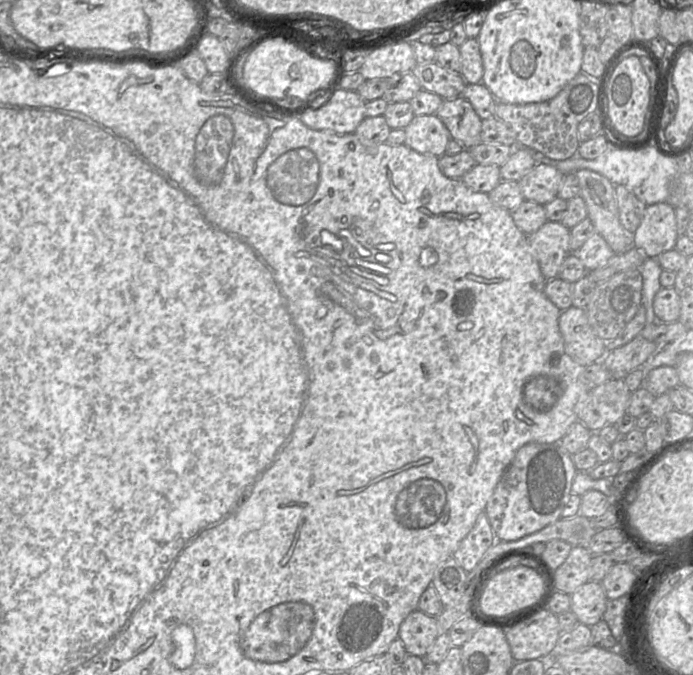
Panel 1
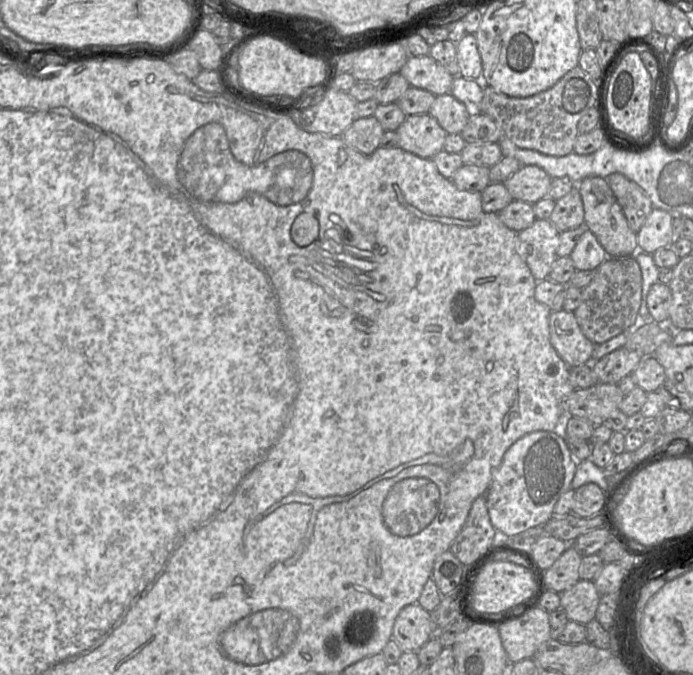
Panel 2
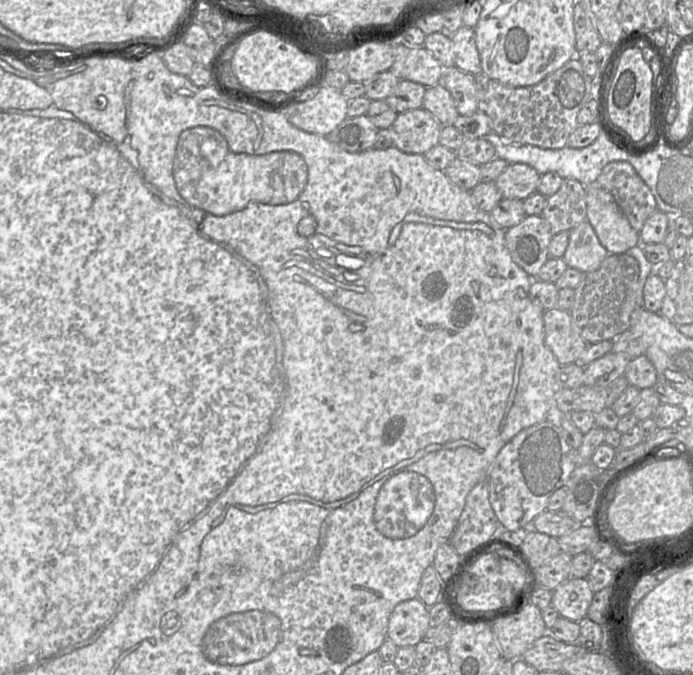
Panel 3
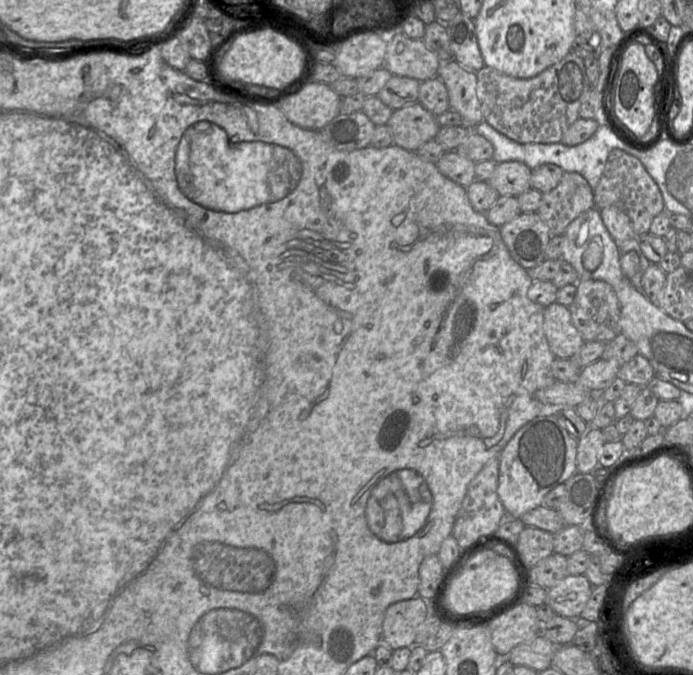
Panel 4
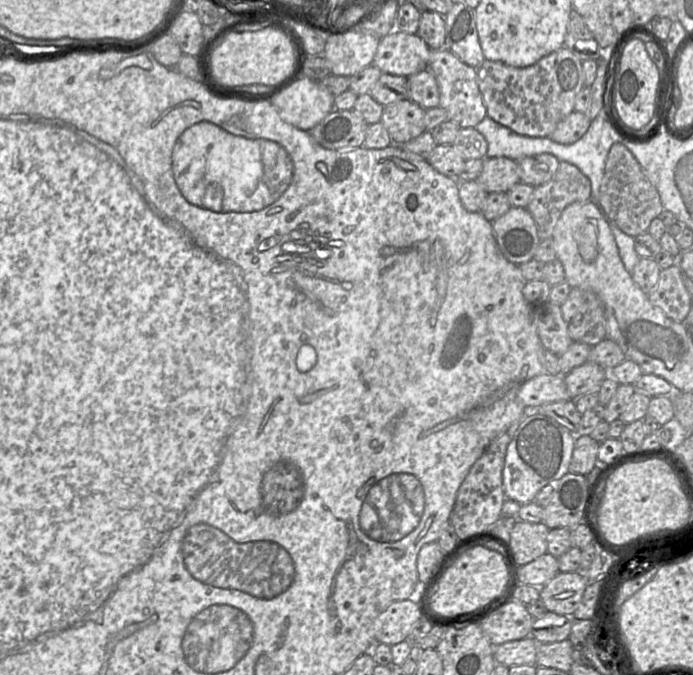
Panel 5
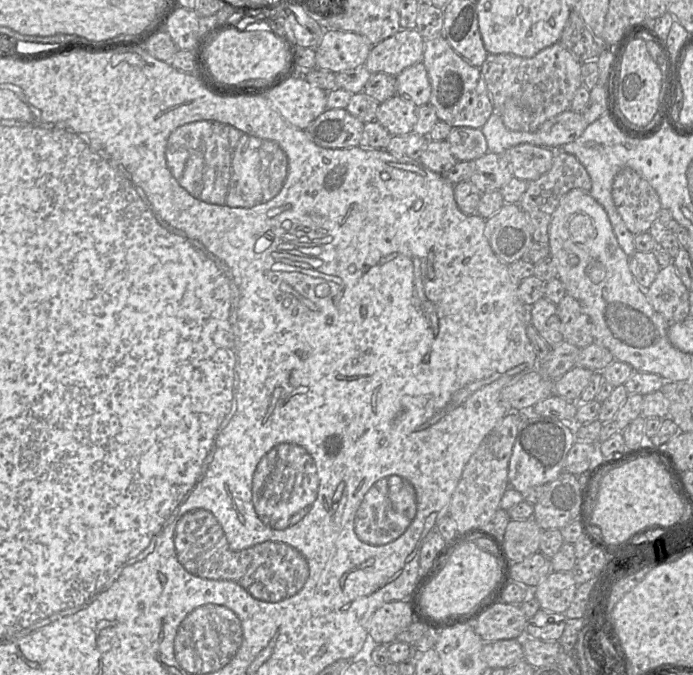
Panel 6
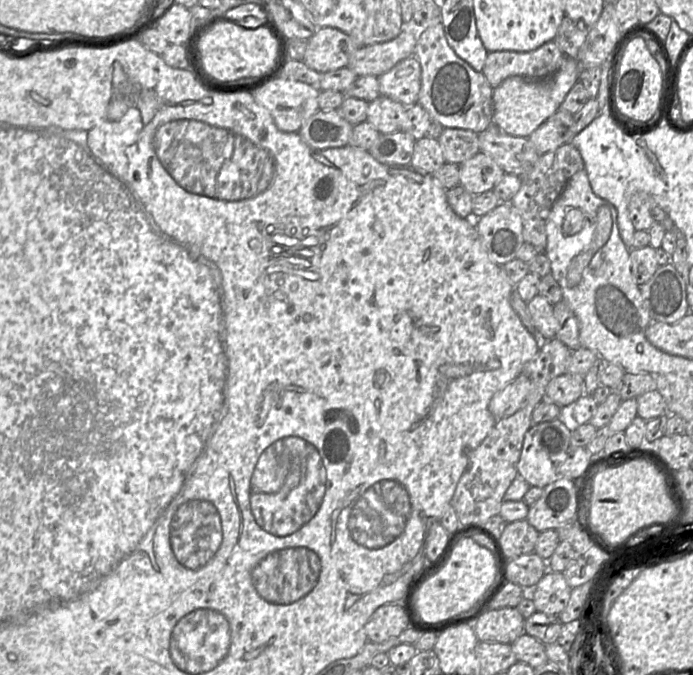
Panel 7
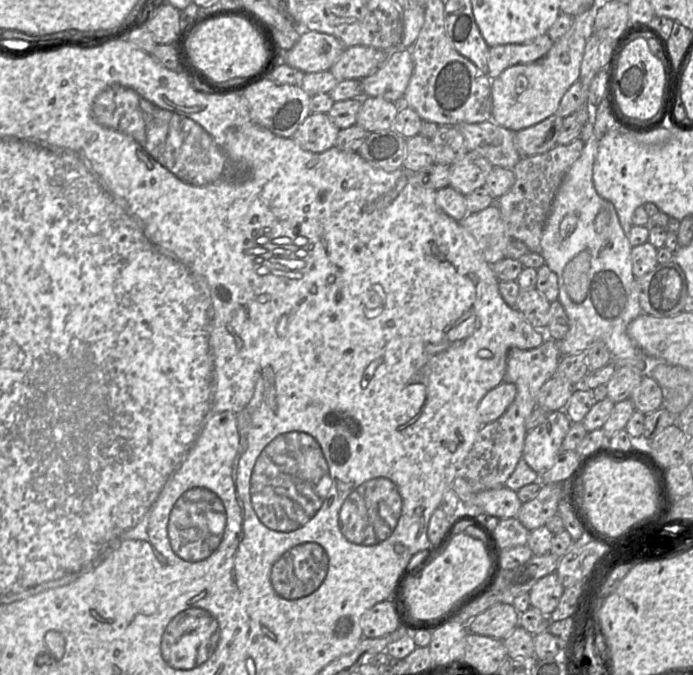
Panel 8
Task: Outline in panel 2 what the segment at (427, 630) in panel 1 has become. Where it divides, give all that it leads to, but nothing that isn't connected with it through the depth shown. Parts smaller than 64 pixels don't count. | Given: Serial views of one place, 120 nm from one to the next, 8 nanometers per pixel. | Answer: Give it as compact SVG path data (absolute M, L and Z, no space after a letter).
M418 603L404 607L392 631L402 652L417 652L431 638L431 615Z

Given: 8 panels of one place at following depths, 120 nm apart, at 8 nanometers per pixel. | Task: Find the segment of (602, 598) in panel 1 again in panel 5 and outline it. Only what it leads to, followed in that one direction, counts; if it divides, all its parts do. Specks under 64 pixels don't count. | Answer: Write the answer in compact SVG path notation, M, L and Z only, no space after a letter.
M559 572L540 587L540 599L547 611L572 616L586 587L585 579L577 572Z

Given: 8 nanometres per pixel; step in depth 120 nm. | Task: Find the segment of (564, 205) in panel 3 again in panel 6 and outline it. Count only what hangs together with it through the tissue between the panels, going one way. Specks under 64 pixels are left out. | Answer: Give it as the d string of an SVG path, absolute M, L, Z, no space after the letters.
M558 149L554 151L551 169L540 178L527 182L528 187L519 202L519 206L530 219L534 242L548 244L549 224L561 198L574 188L580 188L589 192L592 185L590 176L582 163L574 155Z

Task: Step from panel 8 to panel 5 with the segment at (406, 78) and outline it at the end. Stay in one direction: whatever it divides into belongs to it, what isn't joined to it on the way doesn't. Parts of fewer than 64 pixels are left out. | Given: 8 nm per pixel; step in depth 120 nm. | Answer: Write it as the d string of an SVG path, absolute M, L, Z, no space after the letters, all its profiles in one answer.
M429 69L422 70L407 78L408 98L424 109L438 107L440 93L437 80Z

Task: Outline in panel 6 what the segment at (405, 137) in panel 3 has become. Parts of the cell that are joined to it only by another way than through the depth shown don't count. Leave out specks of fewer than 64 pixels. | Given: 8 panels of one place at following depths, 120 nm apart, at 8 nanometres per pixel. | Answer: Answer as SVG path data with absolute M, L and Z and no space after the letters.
M395 95L379 104L376 121L392 136L413 132L417 122L418 107L410 100Z

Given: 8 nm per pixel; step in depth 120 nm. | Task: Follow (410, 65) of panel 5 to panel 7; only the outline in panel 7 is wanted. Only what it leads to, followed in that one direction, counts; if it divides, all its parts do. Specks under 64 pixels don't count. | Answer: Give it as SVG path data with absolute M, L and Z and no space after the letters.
M412 20L411 24L404 24L404 29L396 38L387 42L359 47L350 57L347 68L353 71L358 77L367 75L379 77L391 70L400 61L414 55L416 42L417 28L415 30Z

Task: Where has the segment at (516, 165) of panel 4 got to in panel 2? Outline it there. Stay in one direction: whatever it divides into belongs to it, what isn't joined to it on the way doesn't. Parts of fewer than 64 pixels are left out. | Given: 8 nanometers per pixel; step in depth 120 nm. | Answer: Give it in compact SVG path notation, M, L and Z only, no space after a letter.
M523 165L505 182L514 200L535 204L548 196L552 178L536 165Z

